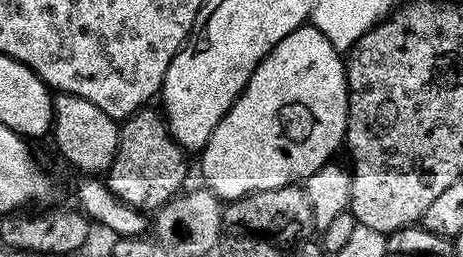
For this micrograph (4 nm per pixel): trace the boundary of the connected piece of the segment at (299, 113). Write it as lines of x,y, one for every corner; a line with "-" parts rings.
303,26
284,37
256,66
246,89
224,114
200,153
201,183
219,200
239,200
250,192
276,190
289,184
306,181
316,170
323,168
334,151
343,147
346,138
346,66
343,53
338,52
313,26

